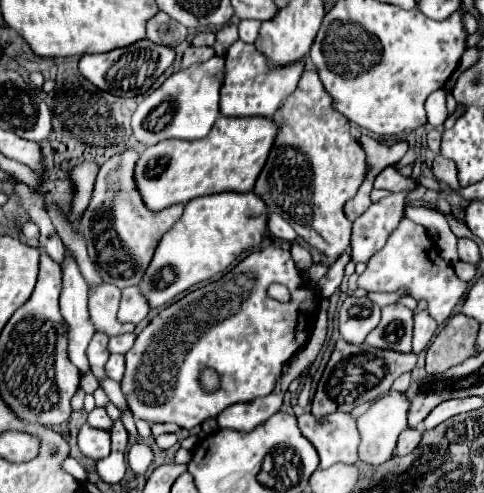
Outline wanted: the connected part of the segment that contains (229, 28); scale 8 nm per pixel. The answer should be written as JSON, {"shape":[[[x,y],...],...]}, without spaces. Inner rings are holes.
{"shape":[[[235,22],[225,24],[223,28],[219,28],[219,30],[217,30],[217,40],[215,40],[215,44],[213,44],[215,54],[217,54],[217,56],[225,56],[227,48],[229,48],[235,40],[239,40],[239,30],[237,30],[237,24],[235,24]]]}

